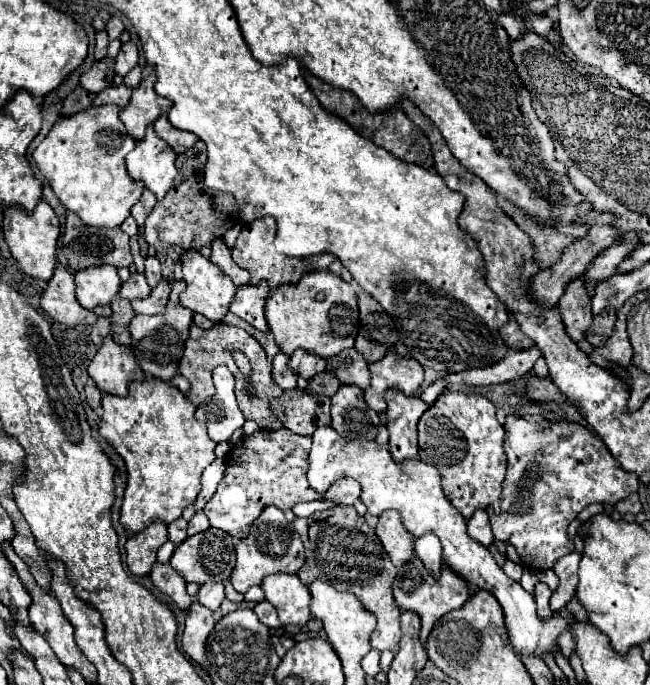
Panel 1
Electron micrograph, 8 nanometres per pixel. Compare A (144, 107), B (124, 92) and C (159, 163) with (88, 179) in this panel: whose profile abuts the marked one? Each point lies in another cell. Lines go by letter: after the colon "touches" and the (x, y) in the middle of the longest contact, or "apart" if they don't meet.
A: touches (125, 126)
B: touches (107, 104)
C: touches (127, 170)

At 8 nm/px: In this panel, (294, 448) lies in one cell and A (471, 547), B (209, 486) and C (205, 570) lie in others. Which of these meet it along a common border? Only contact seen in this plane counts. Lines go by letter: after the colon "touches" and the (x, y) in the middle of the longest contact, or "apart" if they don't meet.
A: touches (308, 469)
B: touches (217, 484)
C: touches (226, 531)

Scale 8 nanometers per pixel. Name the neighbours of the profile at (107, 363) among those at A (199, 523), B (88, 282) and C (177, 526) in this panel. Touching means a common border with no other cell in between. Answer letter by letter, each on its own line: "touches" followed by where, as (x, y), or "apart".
A: apart
B: apart
C: apart

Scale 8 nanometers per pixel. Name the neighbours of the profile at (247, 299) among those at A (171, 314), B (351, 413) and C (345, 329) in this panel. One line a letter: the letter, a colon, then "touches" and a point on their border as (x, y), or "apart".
A: apart
B: apart
C: touches (264, 312)

